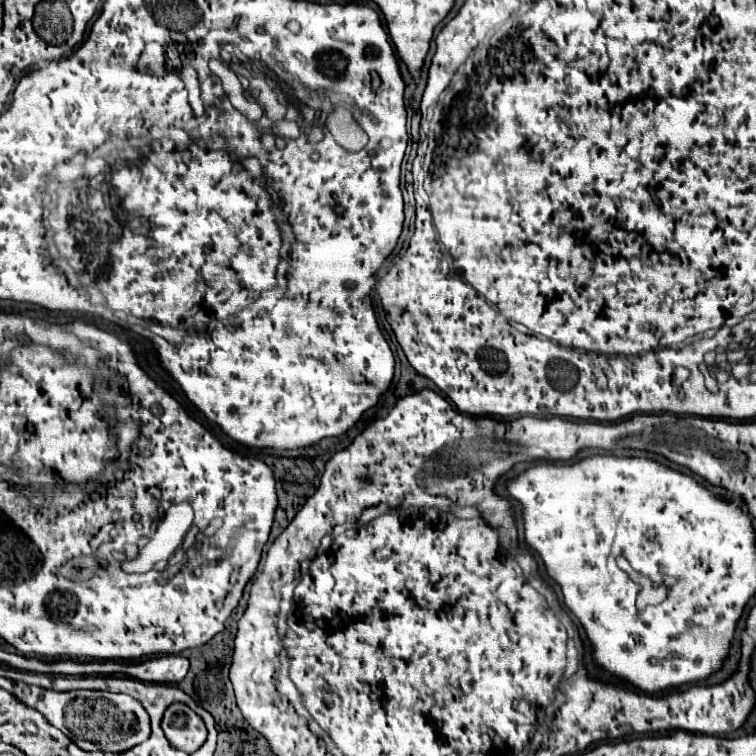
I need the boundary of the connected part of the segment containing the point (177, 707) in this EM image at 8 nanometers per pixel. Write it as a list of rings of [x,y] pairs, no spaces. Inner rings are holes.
[[[175,702],[165,710],[161,728],[167,736],[167,740],[187,754],[193,754],[197,748],[203,746],[207,740],[205,722],[199,714],[195,714],[187,704]]]

